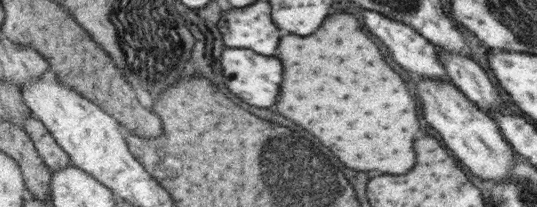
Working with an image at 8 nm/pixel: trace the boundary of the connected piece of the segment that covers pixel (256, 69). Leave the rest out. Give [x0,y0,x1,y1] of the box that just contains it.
[224,49,282,107]

